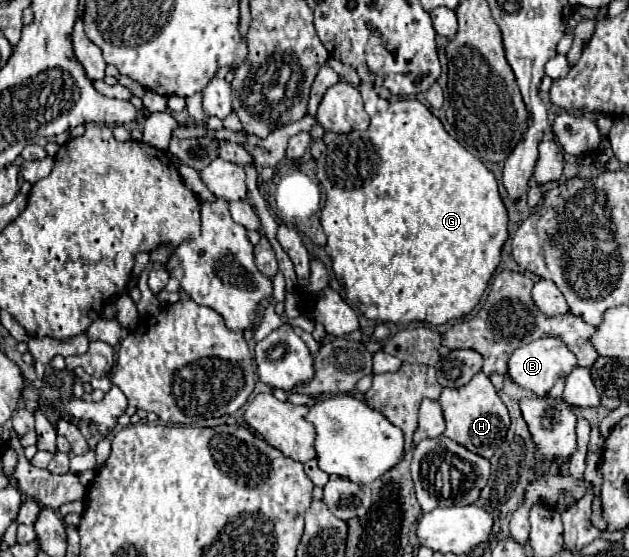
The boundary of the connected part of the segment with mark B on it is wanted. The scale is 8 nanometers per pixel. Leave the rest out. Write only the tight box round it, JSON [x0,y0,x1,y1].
[508,338,576,396]

